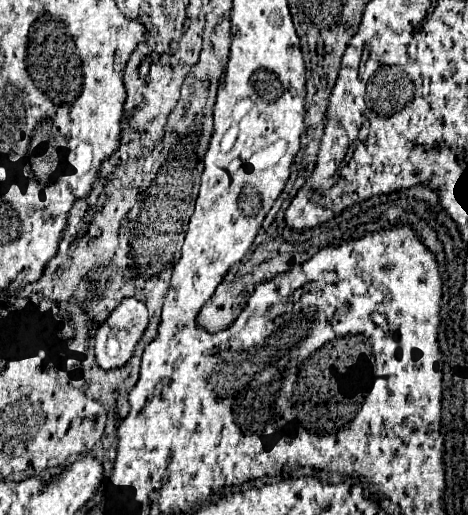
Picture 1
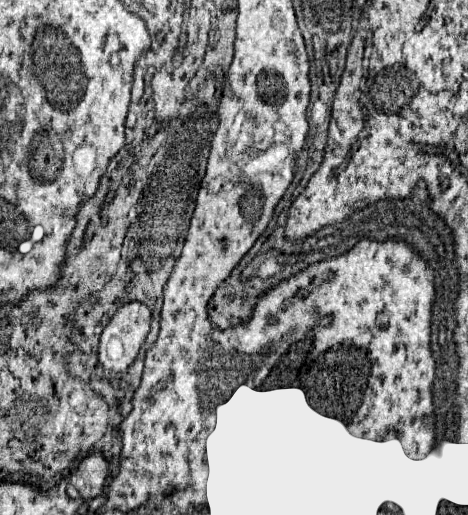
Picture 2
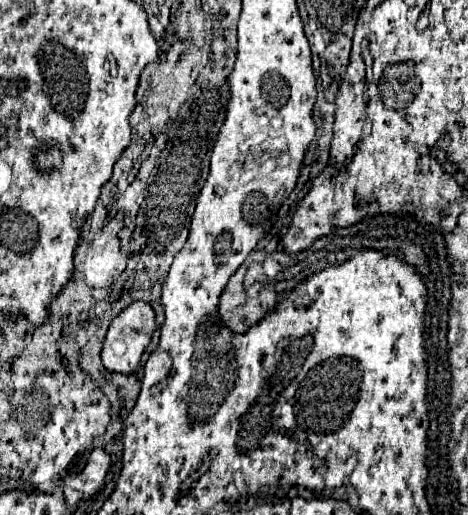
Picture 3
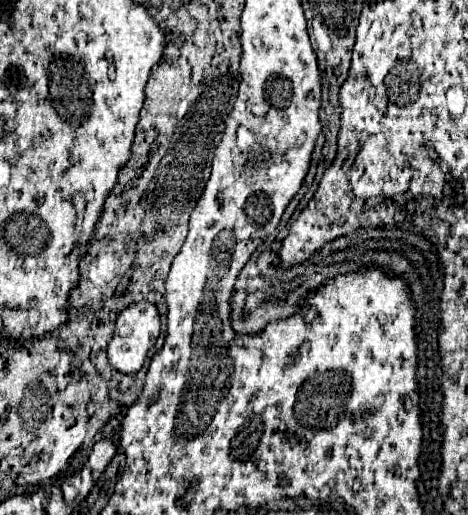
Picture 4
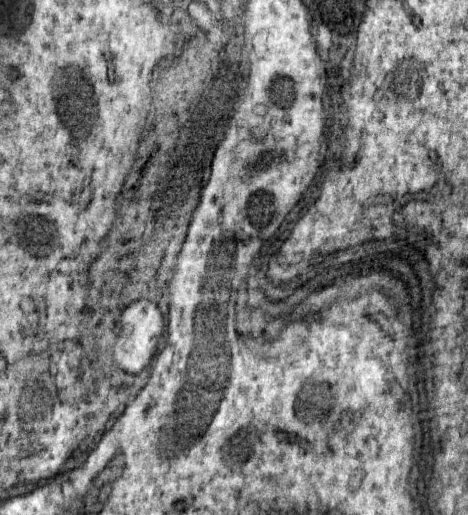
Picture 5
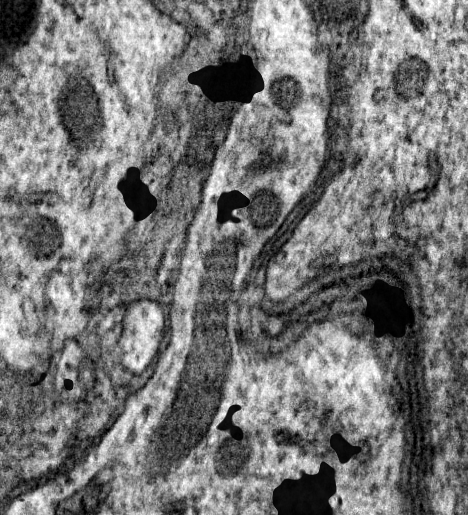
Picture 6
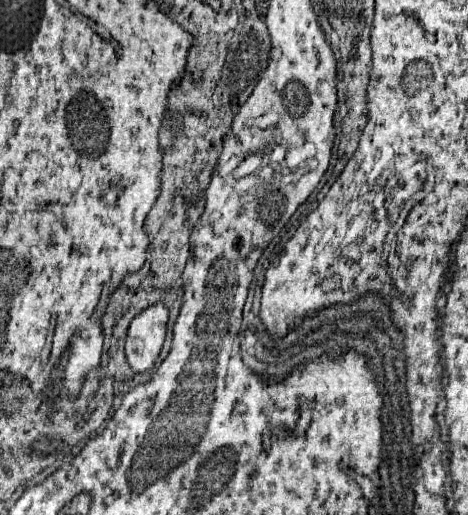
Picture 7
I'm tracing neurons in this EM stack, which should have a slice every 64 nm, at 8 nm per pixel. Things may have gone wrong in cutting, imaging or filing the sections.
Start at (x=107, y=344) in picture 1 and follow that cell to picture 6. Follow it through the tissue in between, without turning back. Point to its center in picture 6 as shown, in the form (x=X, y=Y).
(x=142, y=335)

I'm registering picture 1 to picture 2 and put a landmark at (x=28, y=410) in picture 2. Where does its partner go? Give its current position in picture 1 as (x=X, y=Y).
(x=28, y=410)

